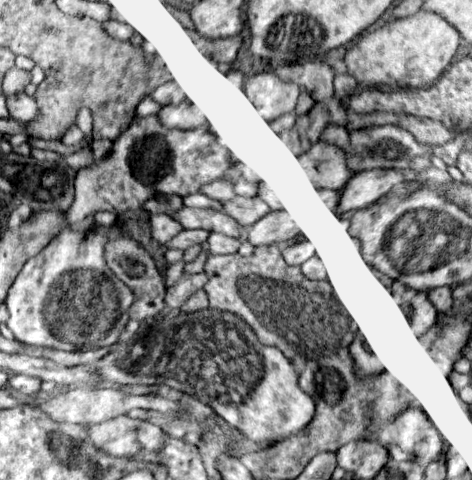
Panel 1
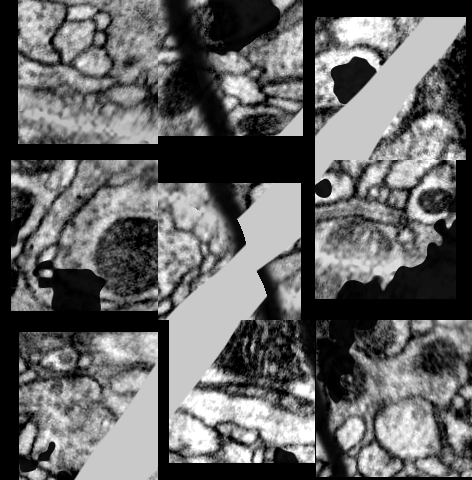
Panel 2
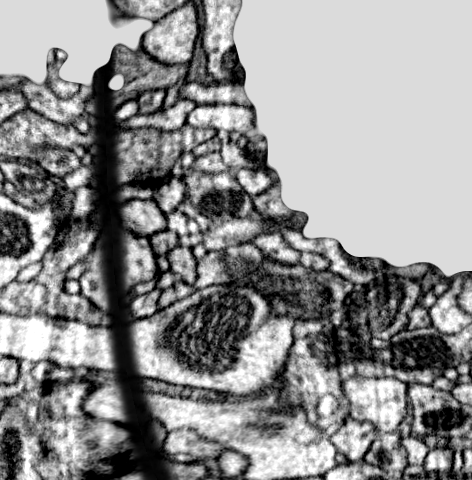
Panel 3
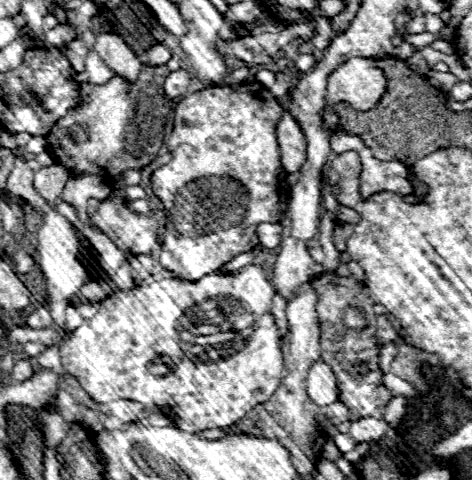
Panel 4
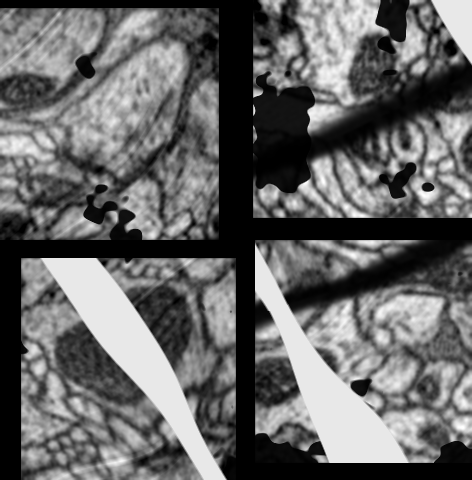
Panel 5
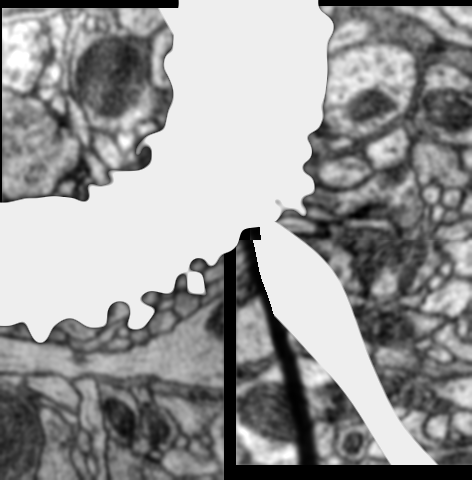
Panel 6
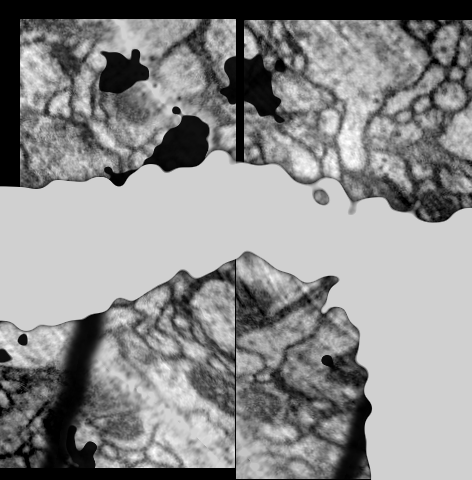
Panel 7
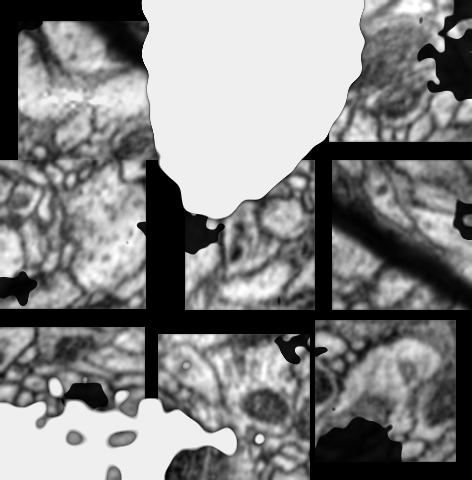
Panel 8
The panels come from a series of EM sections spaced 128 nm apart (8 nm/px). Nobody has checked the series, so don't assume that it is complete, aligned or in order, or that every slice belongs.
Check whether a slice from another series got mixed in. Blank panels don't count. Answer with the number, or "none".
4

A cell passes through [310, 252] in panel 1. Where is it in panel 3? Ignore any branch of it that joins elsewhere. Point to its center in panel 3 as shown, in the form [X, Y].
[272, 244]

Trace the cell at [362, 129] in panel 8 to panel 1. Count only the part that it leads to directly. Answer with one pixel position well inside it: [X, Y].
[368, 460]

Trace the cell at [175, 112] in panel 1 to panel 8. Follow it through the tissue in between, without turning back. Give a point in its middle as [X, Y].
[67, 138]

